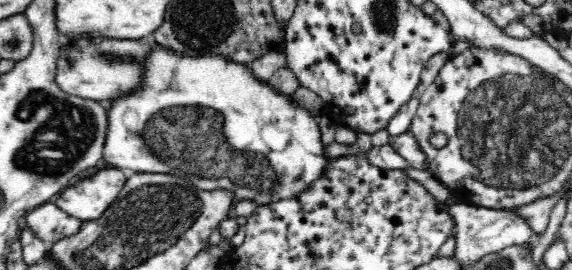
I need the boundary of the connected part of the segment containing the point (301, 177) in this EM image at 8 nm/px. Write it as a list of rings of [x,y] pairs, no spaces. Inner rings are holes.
[[[161,46],[153,49],[142,62],[144,75],[141,86],[131,94],[119,95],[112,100],[111,107],[107,110],[108,127],[102,151],[103,162],[128,173],[169,173],[184,178],[201,190],[213,191],[215,188],[222,188],[232,192],[236,200],[254,200],[258,206],[267,206],[267,204],[271,204],[275,200],[283,200],[283,198],[295,198],[325,174],[325,167],[331,164],[332,158],[325,157],[327,156],[325,148],[328,145],[321,141],[319,122],[315,120],[309,110],[299,107],[291,99],[291,96],[280,94],[270,88],[267,81],[262,82],[255,77],[253,71],[244,63],[224,56],[177,56],[175,52],[177,52],[175,49]]]

